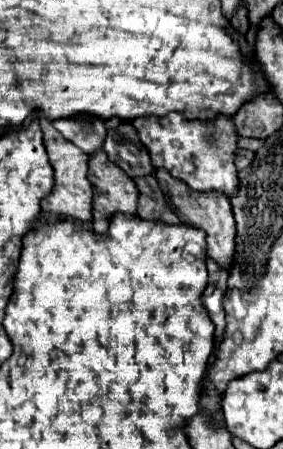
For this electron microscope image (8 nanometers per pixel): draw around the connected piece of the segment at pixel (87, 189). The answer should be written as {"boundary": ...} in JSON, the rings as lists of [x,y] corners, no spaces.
{"boundary":[[[41,115],[41,129],[43,129],[43,143],[49,155],[49,161],[55,169],[55,187],[51,191],[51,195],[43,201],[43,211],[49,213],[59,213],[59,215],[67,215],[73,217],[77,221],[89,223],[91,221],[91,201],[93,201],[93,185],[87,179],[87,171],[89,171],[89,157],[73,147],[73,143],[69,143],[67,139],[61,137],[61,133],[51,125],[49,117]]]}

